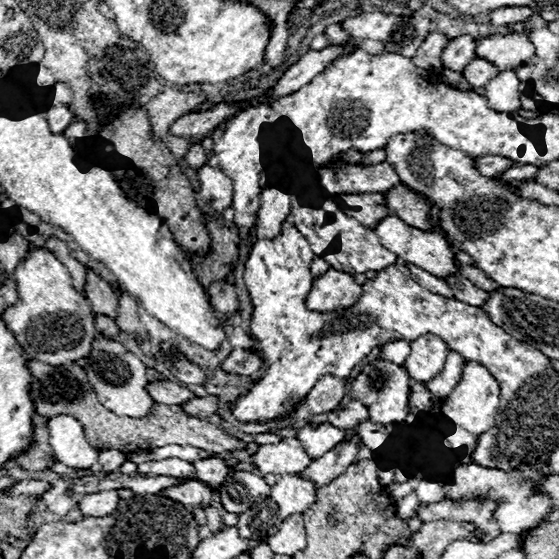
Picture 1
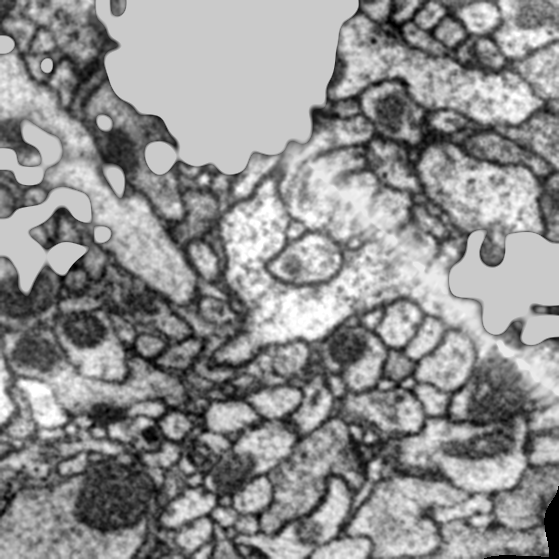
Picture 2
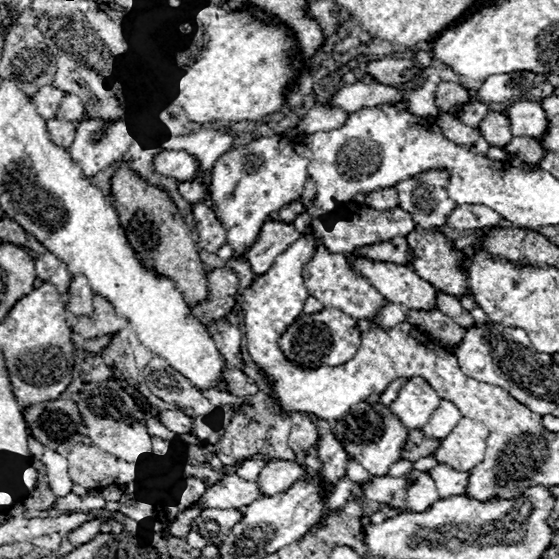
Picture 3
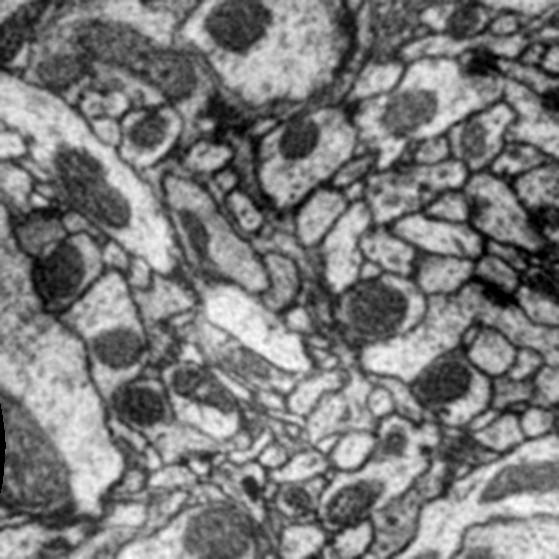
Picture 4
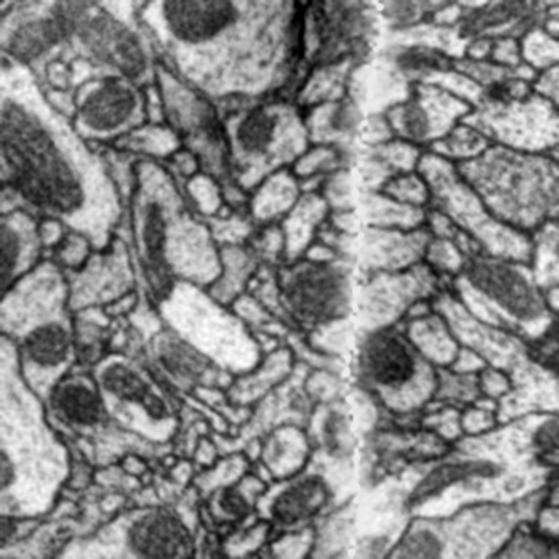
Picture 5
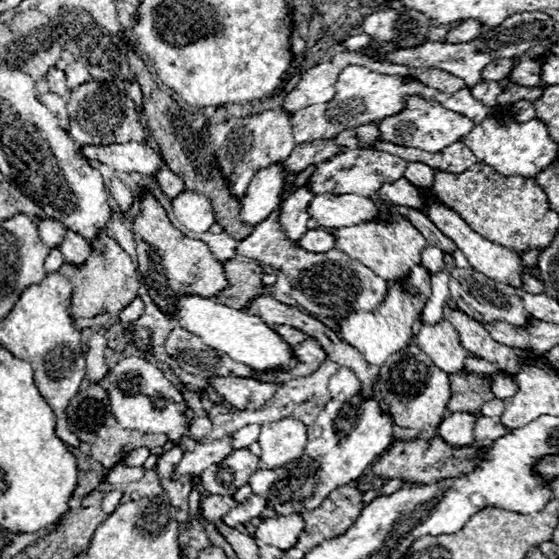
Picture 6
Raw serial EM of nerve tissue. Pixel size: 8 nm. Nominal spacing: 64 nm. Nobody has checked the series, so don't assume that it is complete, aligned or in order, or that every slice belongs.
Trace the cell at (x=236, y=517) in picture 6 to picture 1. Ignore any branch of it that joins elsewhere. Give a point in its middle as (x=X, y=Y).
(x=221, y=548)

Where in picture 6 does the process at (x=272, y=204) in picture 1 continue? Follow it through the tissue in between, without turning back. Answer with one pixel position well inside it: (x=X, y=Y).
(x=262, y=198)

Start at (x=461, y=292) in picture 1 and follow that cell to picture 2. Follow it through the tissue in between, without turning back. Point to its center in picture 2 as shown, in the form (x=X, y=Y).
(x=421, y=246)

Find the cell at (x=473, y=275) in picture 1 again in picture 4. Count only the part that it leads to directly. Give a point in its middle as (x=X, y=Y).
(x=513, y=255)

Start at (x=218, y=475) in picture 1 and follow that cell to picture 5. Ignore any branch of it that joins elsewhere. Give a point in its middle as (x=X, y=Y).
(x=207, y=453)

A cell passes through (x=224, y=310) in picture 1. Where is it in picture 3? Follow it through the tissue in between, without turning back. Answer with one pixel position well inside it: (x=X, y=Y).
(x=228, y=339)

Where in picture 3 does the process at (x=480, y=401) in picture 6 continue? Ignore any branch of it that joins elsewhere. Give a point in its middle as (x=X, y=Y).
(x=419, y=446)

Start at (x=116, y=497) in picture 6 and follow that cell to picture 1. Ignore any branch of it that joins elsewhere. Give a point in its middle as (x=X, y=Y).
(x=101, y=504)

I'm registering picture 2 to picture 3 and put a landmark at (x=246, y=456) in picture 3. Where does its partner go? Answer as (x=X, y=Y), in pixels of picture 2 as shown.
(x=233, y=379)

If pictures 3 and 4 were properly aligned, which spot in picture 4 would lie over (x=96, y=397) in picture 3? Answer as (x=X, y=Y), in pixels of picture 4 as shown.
(x=176, y=375)

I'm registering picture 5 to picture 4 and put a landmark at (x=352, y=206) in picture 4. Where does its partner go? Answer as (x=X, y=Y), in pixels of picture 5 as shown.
(x=305, y=199)

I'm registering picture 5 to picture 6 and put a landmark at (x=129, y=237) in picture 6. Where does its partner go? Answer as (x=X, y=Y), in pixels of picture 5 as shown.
(x=130, y=223)

